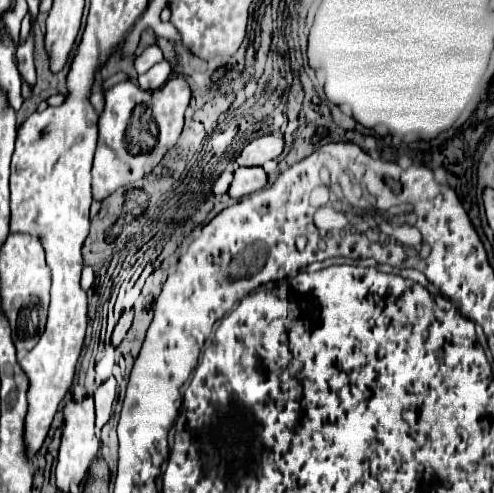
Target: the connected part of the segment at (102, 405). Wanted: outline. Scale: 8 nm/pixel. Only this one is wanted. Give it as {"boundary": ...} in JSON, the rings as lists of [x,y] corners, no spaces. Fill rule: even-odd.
{"boundary":[[[110,378],[108,382],[104,382],[96,390],[94,400],[96,400],[96,430],[100,432],[112,416],[112,406],[114,406],[114,400],[116,400],[116,380]]]}

